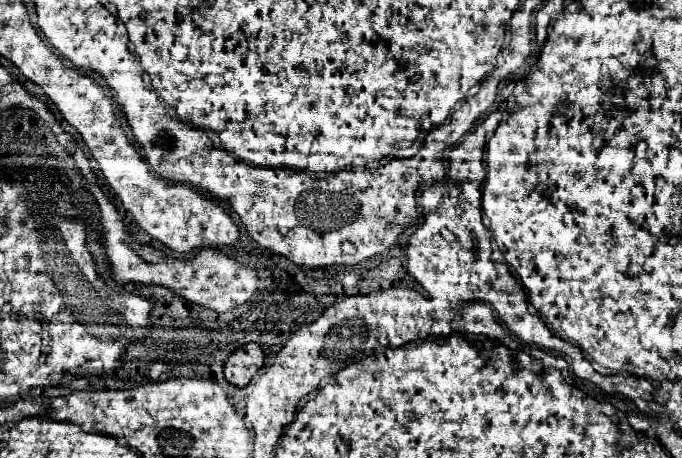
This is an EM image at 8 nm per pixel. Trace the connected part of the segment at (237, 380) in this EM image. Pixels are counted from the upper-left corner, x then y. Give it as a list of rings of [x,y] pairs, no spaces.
[[[248,343],[240,349],[236,349],[226,365],[224,365],[224,375],[226,381],[236,385],[236,387],[246,387],[252,379],[252,375],[264,365],[264,353],[262,347],[256,343]]]

